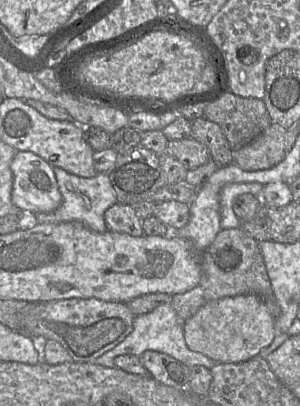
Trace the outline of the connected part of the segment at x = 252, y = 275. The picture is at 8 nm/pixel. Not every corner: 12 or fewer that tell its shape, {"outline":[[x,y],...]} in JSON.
{"outline":[[221,229],[200,253],[201,280],[172,296],[186,321],[205,303],[261,297],[281,313],[259,242]]}

